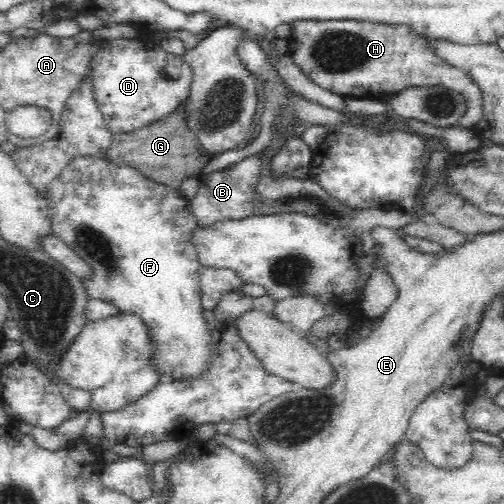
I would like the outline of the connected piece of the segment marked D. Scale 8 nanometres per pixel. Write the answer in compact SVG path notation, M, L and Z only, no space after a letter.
M112 38L93 64L93 93L104 123L114 133L131 133L172 114L190 94L190 67L182 55L137 39Z

